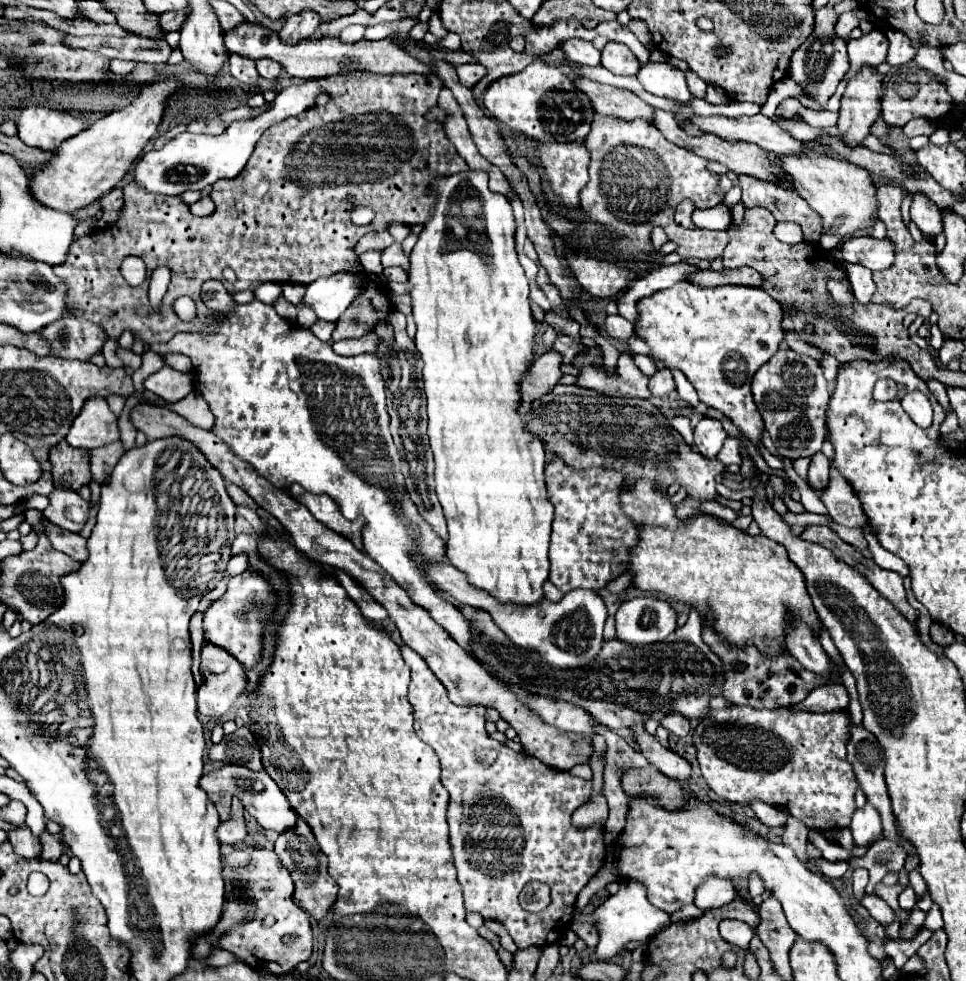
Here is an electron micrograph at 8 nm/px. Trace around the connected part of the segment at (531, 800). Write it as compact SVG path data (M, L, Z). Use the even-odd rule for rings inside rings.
M399 644L399 650L405 658L405 664L411 668L411 684L409 684L409 702L415 710L415 730L417 736L429 744L441 760L441 782L447 788L451 800L447 806L447 822L449 822L449 844L455 858L457 880L463 888L463 900L467 912L477 912L485 922L499 922L515 940L517 948L527 946L545 946L557 942L563 930L571 924L575 900L581 888L593 878L603 856L603 828L593 826L593 830L601 832L601 836L587 836L585 830L577 830L571 826L571 814L581 804L585 804L591 796L591 780L575 778L569 772L559 772L541 760L519 754L509 746L493 740L485 730L485 708L483 706L455 706L449 700L447 688L441 680L431 672L427 662L411 650L407 644ZM477 750L495 750L497 760L489 766L479 762ZM531 880L539 880L549 884L551 888L551 904L541 912L525 912L519 902L519 890Z

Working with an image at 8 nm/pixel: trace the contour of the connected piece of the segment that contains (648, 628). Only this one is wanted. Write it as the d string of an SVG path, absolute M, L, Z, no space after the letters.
M641 596L627 600L615 614L617 640L629 646L647 646L667 638L677 626L677 612L663 600Z

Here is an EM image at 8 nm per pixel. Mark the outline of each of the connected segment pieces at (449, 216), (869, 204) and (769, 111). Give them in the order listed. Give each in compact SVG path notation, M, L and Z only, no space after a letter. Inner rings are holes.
M467 170L467 172L459 172L453 176L437 176L431 180L429 184L429 194L435 196L435 212L429 218L429 222L423 226L419 240L415 244L415 248L411 250L411 270L409 270L409 294L411 294L411 302L413 302L413 318L417 324L417 336L415 336L415 344L417 344L417 352L421 354L423 360L423 390L427 396L427 416L429 416L429 428L427 428L427 436L429 436L429 444L435 456L435 482L437 482L437 498L443 506L445 518L447 518L447 526L449 526L449 540L447 540L447 558L449 562L459 568L461 572L465 572L469 576L469 582L475 588L483 588L491 594L495 594L501 602L515 602L515 604L533 604L537 600L543 598L543 582L549 576L549 534L551 534L551 522L553 522L553 506L547 500L547 492L545 492L545 448L541 444L541 440L537 436L531 436L523 430L523 420L517 414L517 402L519 402L519 390L517 390L517 382L521 378L521 374L527 370L529 362L533 360L533 346L535 346L535 320L531 314L531 306L529 306L529 284L527 278L523 274L523 268L517 260L517 252L515 252L515 220L513 220L513 208L509 204L509 200L499 194L499 192L491 192L487 186L487 174L483 170ZM447 238L487 238L489 242L489 250L487 252L475 252L471 248L445 248Z
M809 150L795 158L789 156L783 166L787 172L791 172L801 198L805 198L807 204L823 218L823 234L819 238L819 246L823 250L835 248L837 240L851 232L871 230L875 226L879 210L877 188L865 168Z
M783 78L783 80L775 82L775 86L773 86L773 90L771 90L769 98L767 98L767 102L761 106L761 114L769 116L769 118L771 118L771 116L775 116L775 108L777 108L777 104L779 104L781 100L789 98L789 96L797 98L805 108L821 110L819 106L815 106L815 100L813 100L813 98L809 98L809 96L805 94L805 90L803 90L799 84L795 84L791 78Z

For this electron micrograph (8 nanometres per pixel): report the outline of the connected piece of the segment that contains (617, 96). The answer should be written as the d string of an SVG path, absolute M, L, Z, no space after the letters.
M575 78L575 86L591 100L591 106L597 114L615 116L615 118L643 118L651 122L653 108L645 104L639 96L629 90L619 90L615 86L605 86L587 78Z

